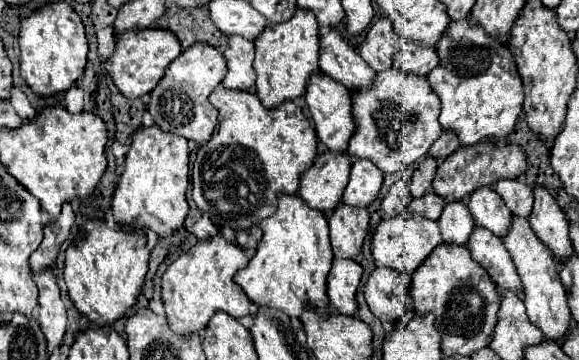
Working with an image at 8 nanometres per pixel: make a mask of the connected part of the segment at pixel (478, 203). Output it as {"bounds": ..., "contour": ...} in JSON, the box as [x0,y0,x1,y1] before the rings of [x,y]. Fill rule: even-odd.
{"bounds":[467,190,513,238],"contour":[[[477,190],[477,194],[473,194],[473,198],[469,198],[467,206],[469,206],[477,226],[487,228],[489,232],[493,232],[499,238],[505,238],[509,234],[513,214],[505,206],[505,202],[501,202],[501,198],[497,198],[495,190]]]}

